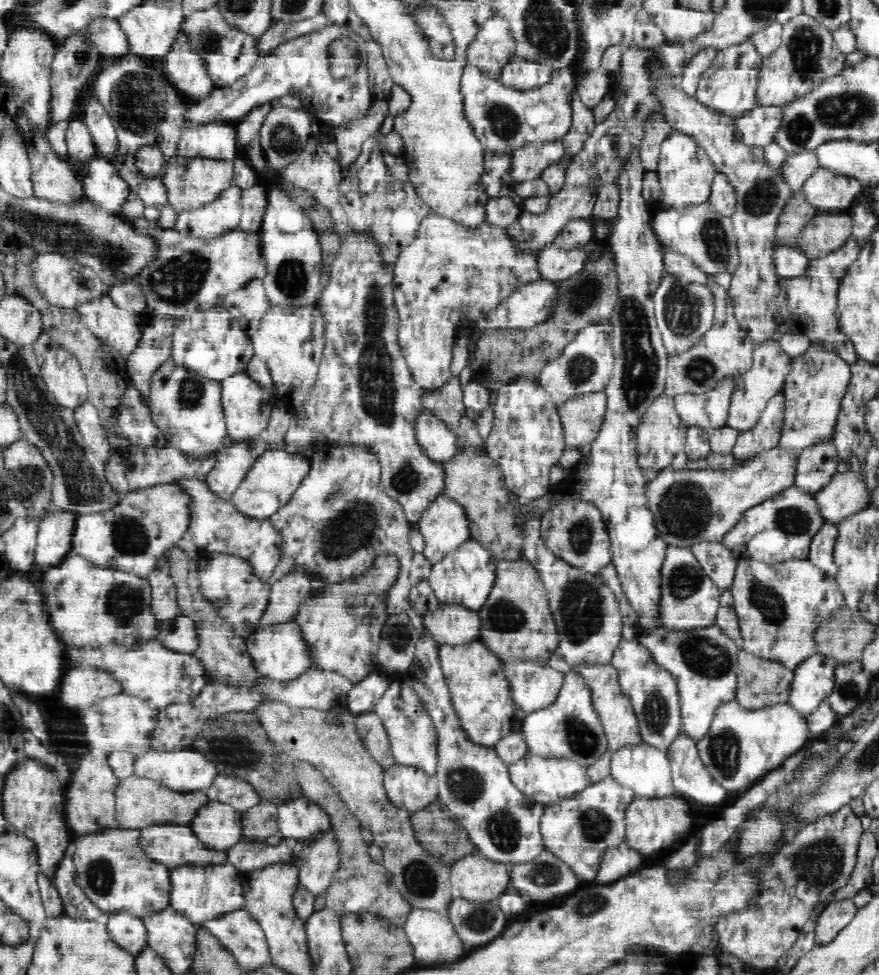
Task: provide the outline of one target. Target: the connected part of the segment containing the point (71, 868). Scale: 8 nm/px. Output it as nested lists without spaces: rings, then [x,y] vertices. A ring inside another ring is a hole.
[[[66,854],[51,878],[51,885],[61,900],[62,915],[74,920],[99,920],[107,923],[107,916],[93,905],[76,882],[75,869],[73,857]]]

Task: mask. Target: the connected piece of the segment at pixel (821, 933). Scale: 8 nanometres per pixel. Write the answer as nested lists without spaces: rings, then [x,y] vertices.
[[[853,899],[828,902],[816,924],[815,944],[827,943],[843,930],[856,914],[857,906]]]

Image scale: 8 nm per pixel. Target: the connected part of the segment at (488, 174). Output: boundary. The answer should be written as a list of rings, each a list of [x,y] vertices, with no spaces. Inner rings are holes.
[[[484,152],[483,171],[479,180],[481,189],[489,196],[508,196],[514,188],[509,176],[510,158],[506,154]]]

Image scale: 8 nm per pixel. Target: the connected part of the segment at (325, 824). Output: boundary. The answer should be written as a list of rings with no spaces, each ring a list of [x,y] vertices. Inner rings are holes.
[[[306,797],[296,798],[296,800],[288,800],[278,803],[278,831],[282,833],[284,840],[293,838],[294,840],[307,842],[311,841],[314,837],[321,835],[328,829],[331,829],[331,817],[327,815],[322,806],[312,802]]]

